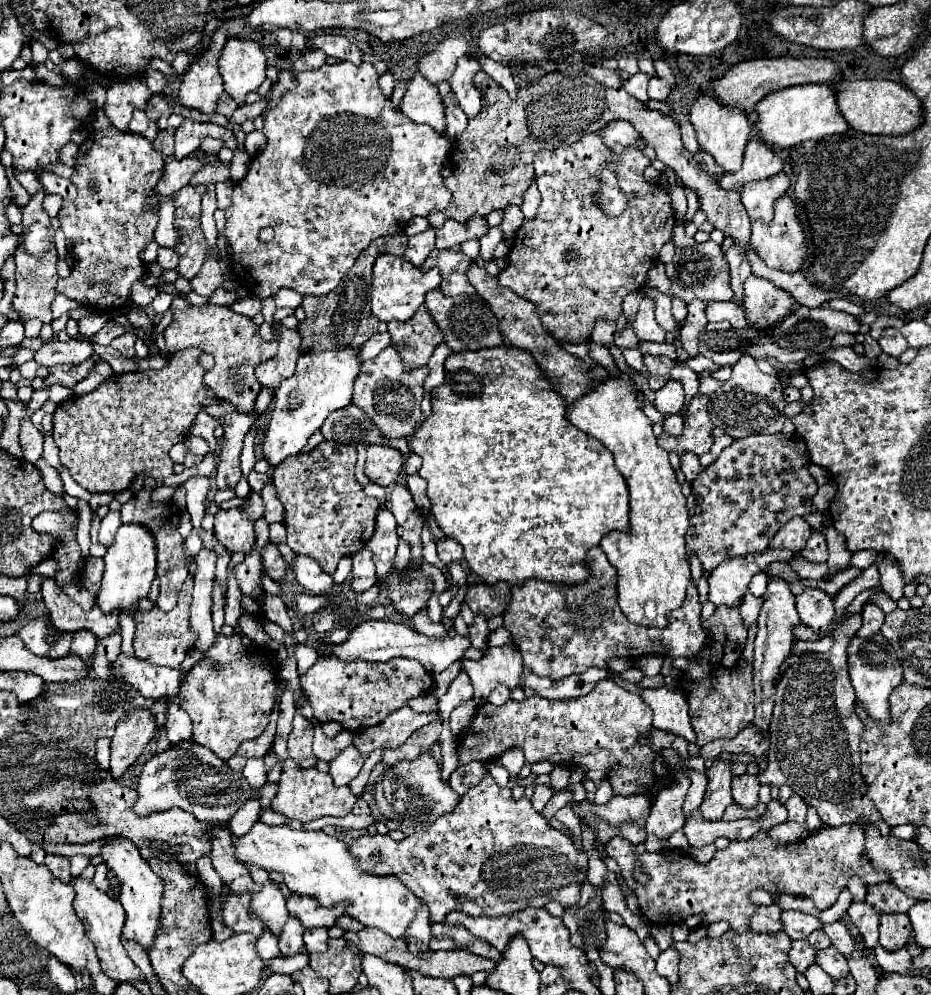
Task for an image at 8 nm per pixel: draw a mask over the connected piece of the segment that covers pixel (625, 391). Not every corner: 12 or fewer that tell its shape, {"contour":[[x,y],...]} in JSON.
{"contour":[[607,372],[567,406],[629,486],[601,540],[629,622],[667,626],[691,582],[685,496],[637,404]]}

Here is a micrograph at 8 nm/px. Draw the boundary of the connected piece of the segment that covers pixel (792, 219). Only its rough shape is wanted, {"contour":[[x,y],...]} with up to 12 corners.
{"contour":[[787,192],[773,220],[751,226],[751,248],[769,266],[797,272],[807,260],[805,228]]}

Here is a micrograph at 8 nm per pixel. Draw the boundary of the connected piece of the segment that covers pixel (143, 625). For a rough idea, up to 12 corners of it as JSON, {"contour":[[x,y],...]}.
{"contour":[[193,578],[171,612],[135,612],[139,660],[181,666],[197,640],[189,626]]}

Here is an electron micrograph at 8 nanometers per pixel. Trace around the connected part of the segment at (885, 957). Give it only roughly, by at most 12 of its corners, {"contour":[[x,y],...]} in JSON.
{"contour":[[873,948],[881,970],[913,976],[907,948]]}

